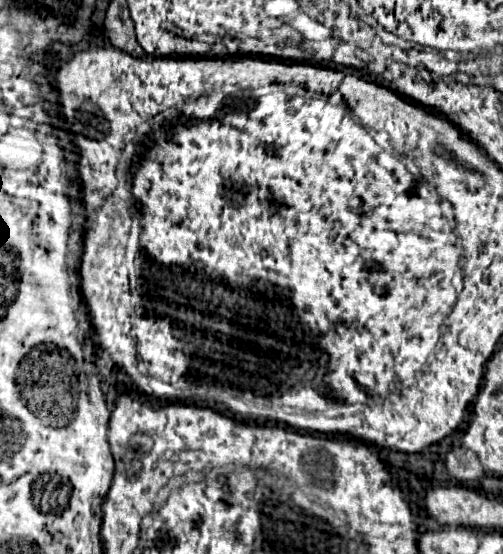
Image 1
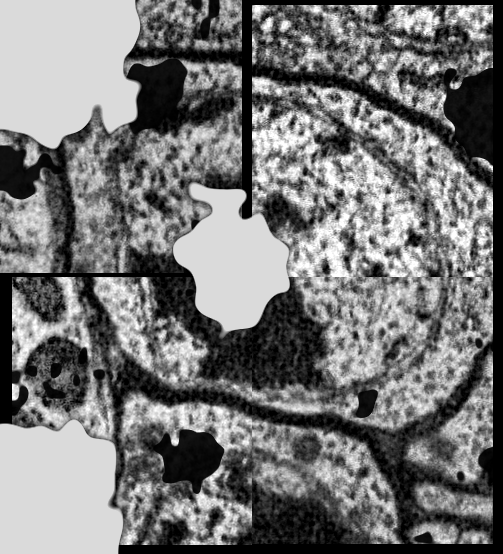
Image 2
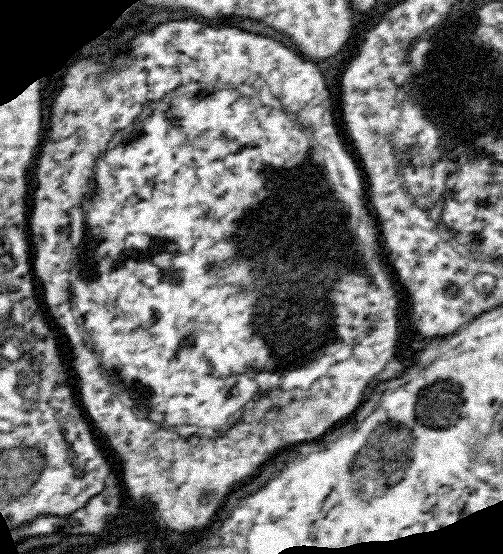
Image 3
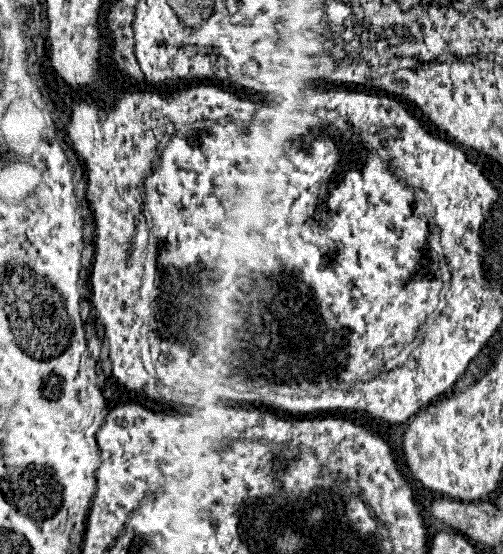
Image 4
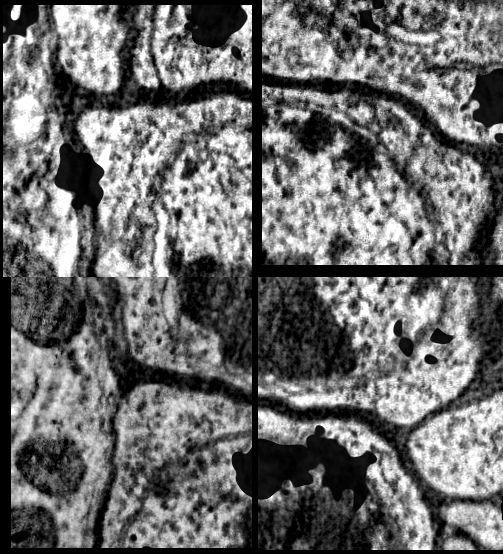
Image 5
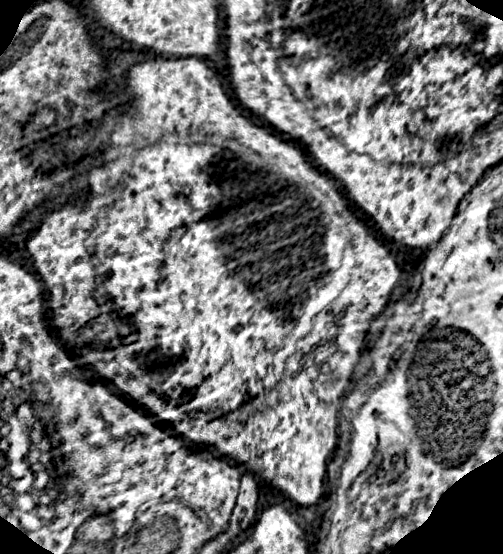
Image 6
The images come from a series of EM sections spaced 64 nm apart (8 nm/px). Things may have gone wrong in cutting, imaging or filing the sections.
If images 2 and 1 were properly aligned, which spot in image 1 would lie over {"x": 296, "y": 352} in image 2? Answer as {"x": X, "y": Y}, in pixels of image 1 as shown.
{"x": 305, "y": 362}

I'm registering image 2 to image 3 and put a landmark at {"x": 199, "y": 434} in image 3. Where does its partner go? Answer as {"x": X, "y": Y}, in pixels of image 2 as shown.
{"x": 130, "y": 150}

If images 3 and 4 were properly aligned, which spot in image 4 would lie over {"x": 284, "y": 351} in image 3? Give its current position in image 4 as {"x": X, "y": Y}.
{"x": 166, "y": 282}

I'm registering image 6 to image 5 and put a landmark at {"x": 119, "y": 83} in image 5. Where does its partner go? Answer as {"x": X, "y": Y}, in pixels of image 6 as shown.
{"x": 272, "y": 521}

